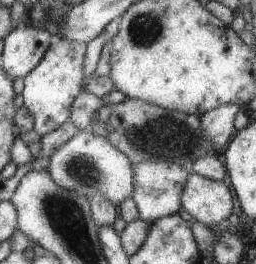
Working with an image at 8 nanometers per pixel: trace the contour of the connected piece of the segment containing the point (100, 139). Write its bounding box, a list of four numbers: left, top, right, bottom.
[48,130,134,206]

